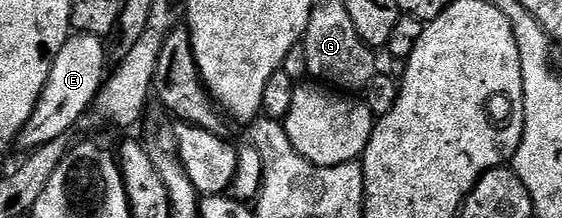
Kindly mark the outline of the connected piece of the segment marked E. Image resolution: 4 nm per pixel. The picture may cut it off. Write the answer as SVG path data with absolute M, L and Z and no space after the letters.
M70 34L68 41L63 45L63 49L59 49L59 57L55 57L55 61L51 65L51 77L47 77L47 85L35 105L35 113L31 113L27 125L21 130L19 136L20 146L25 146L25 149L42 147L53 139L66 138L70 134L68 131L80 124L82 115L89 110L90 105L93 104L94 97L101 92L101 84L107 78L105 55L107 59L107 47L102 40L90 35Z

